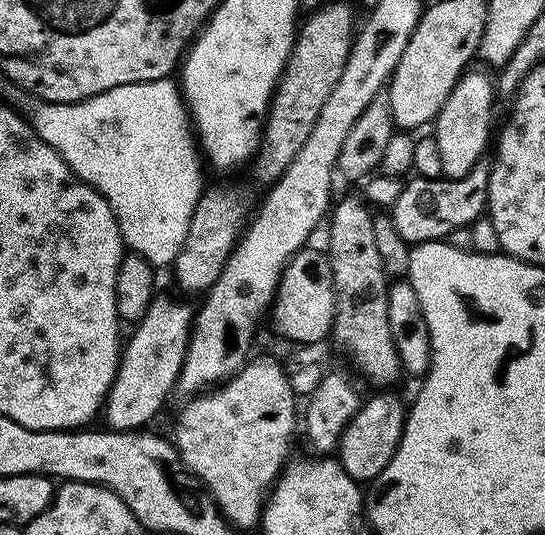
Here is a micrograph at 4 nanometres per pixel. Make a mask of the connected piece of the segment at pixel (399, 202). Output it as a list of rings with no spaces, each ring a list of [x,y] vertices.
[[[482,161],[473,166],[471,173],[467,173],[462,179],[423,179],[413,177],[410,183],[402,186],[399,197],[391,208],[391,218],[399,237],[403,237],[406,243],[416,245],[430,241],[441,241],[448,236],[449,231],[456,227],[469,227],[482,218],[489,202],[489,169],[490,164]]]

